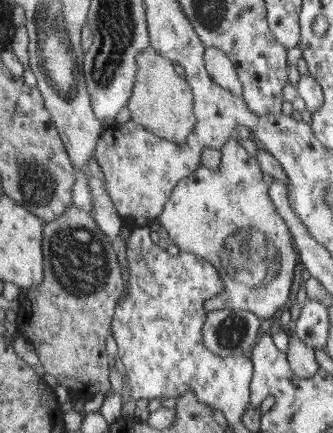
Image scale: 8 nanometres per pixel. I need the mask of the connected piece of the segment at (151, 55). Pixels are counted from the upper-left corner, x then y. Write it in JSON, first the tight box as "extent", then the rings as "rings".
{"extent":[129,46,198,147],"rings":[[[152,46],[138,54],[138,76],[129,102],[131,120],[145,126],[168,146],[177,147],[187,142],[198,123],[194,112],[195,96],[191,84],[174,70],[174,62],[163,57]]]}

